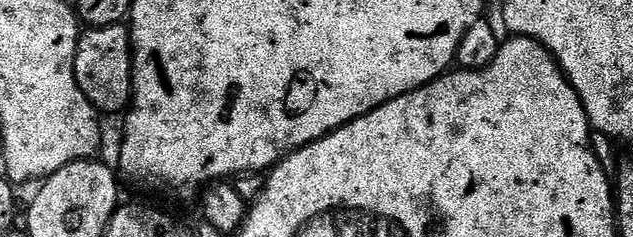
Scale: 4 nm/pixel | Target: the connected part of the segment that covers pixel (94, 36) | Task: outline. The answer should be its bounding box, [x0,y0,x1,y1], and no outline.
[74,23,132,116]

